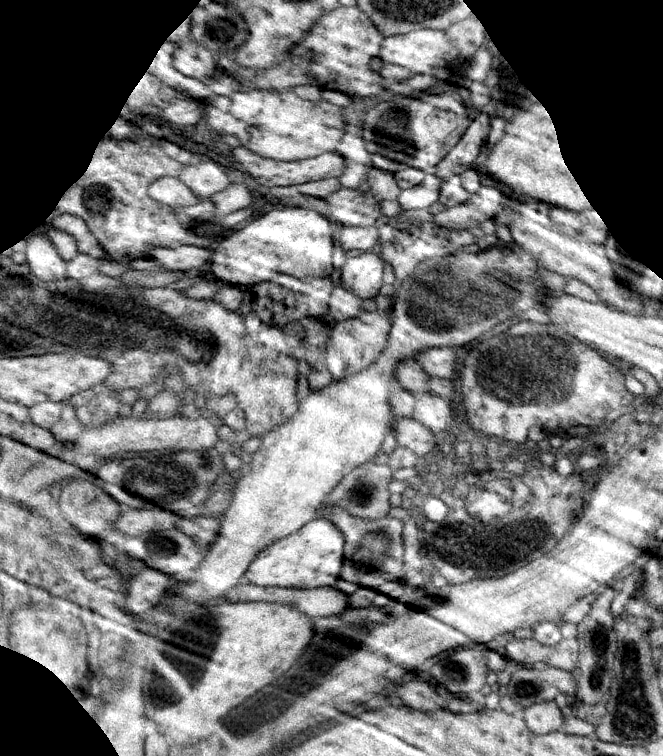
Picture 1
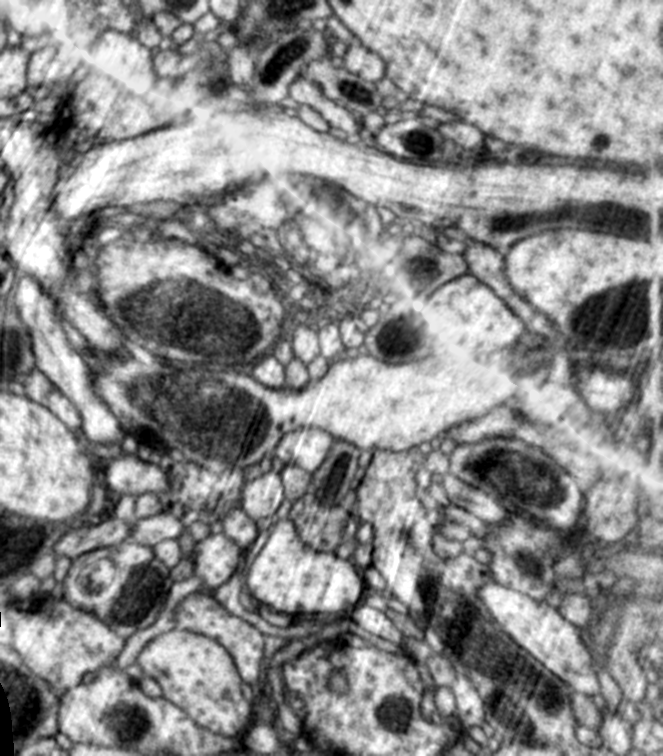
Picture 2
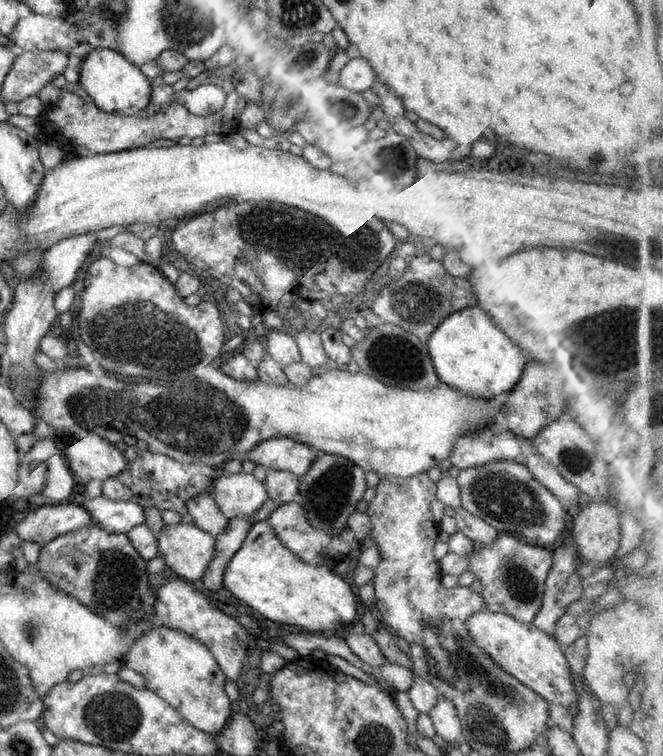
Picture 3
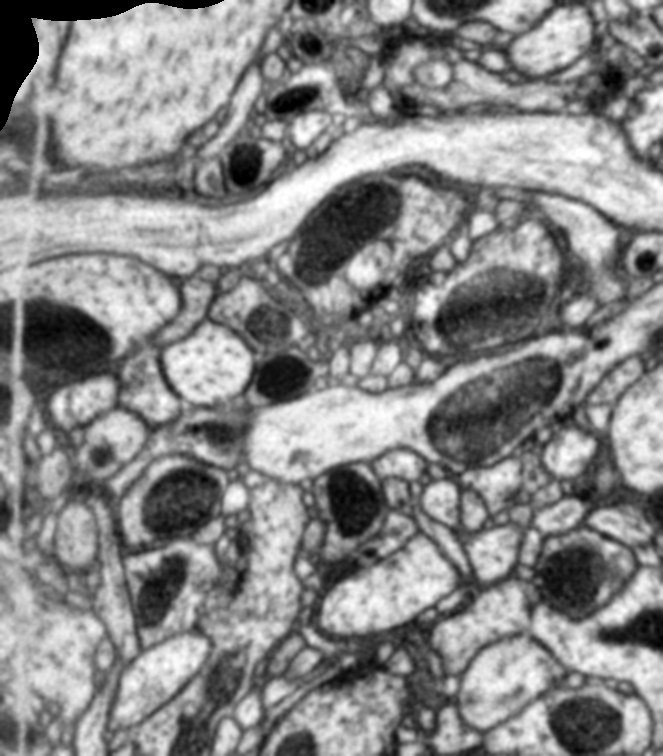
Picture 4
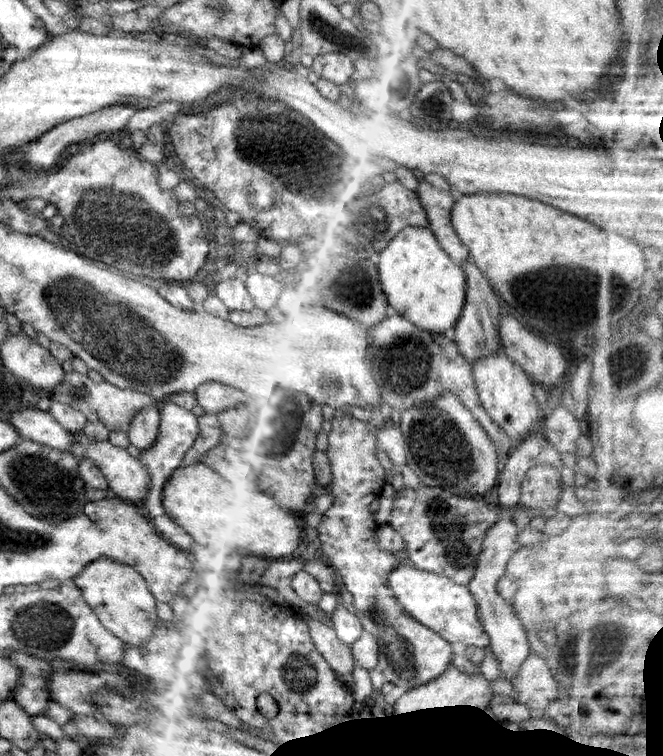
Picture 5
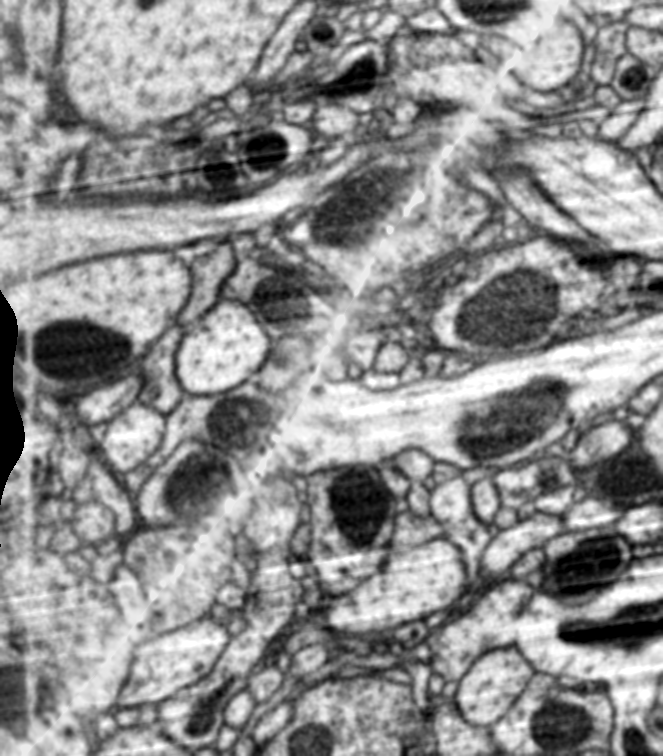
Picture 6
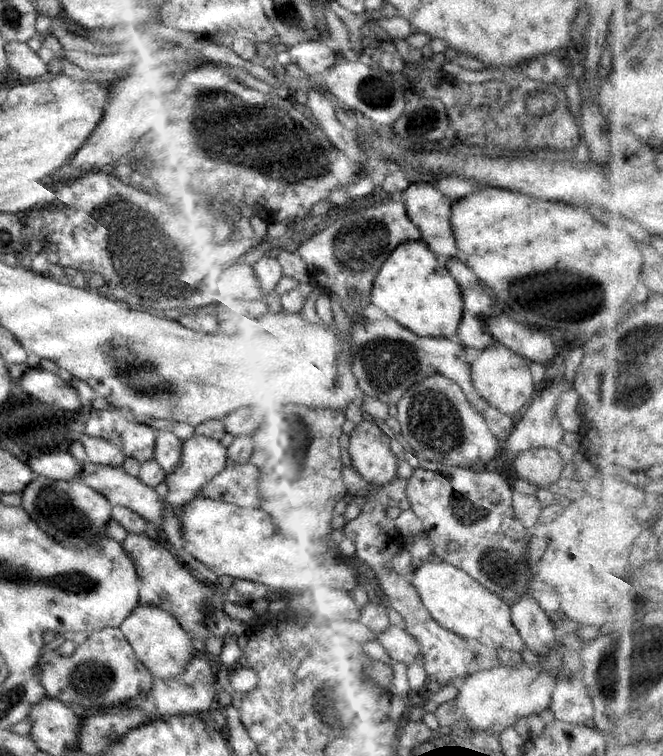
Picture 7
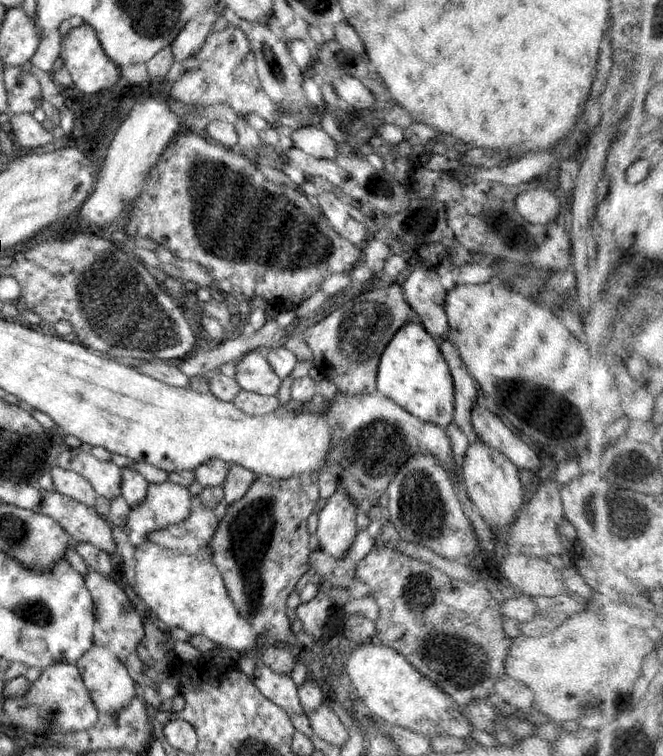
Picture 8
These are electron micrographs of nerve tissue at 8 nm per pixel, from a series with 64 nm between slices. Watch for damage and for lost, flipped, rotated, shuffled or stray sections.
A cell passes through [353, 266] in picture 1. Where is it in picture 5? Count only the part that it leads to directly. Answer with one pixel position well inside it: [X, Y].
[179, 426]

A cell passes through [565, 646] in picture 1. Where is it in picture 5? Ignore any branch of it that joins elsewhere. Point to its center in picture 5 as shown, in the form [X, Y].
[337, 68]

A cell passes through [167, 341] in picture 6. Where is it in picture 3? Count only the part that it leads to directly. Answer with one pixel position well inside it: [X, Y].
[536, 402]

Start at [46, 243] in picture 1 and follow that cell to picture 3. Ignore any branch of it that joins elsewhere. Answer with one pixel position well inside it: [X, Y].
[445, 716]

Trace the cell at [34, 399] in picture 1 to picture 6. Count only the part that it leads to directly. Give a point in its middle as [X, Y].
[177, 661]

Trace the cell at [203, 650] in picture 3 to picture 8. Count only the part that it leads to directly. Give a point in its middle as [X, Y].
[110, 687]

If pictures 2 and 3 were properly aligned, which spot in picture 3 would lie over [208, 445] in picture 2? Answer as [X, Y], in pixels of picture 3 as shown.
[176, 435]

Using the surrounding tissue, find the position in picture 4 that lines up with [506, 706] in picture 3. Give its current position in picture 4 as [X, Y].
[167, 733]

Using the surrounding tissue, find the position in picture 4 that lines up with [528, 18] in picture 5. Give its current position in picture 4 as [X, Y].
[138, 85]

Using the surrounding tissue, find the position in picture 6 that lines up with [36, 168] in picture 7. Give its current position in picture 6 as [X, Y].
[605, 230]

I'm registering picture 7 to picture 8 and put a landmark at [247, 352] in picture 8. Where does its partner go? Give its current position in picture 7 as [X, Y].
[234, 257]

